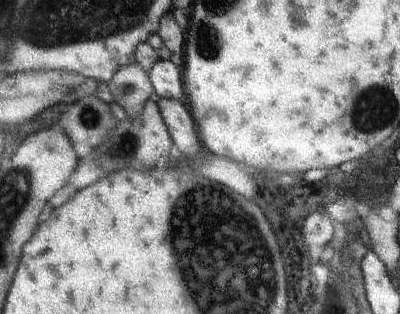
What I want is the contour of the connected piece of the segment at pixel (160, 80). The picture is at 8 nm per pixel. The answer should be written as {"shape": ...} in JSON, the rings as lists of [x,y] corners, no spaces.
{"shape":[[[161,59],[150,72],[156,93],[161,99],[187,101],[184,68],[171,60]]]}

